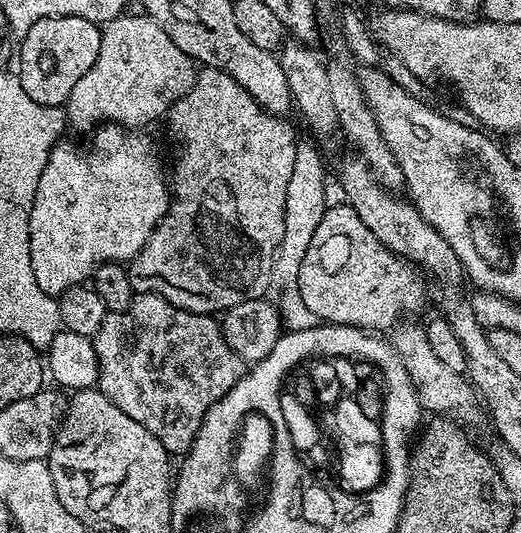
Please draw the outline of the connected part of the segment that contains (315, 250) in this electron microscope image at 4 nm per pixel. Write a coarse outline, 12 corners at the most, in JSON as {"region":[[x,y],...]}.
{"region":[[330,205],[303,262],[314,319],[374,332],[427,306],[426,279],[352,206]]}

